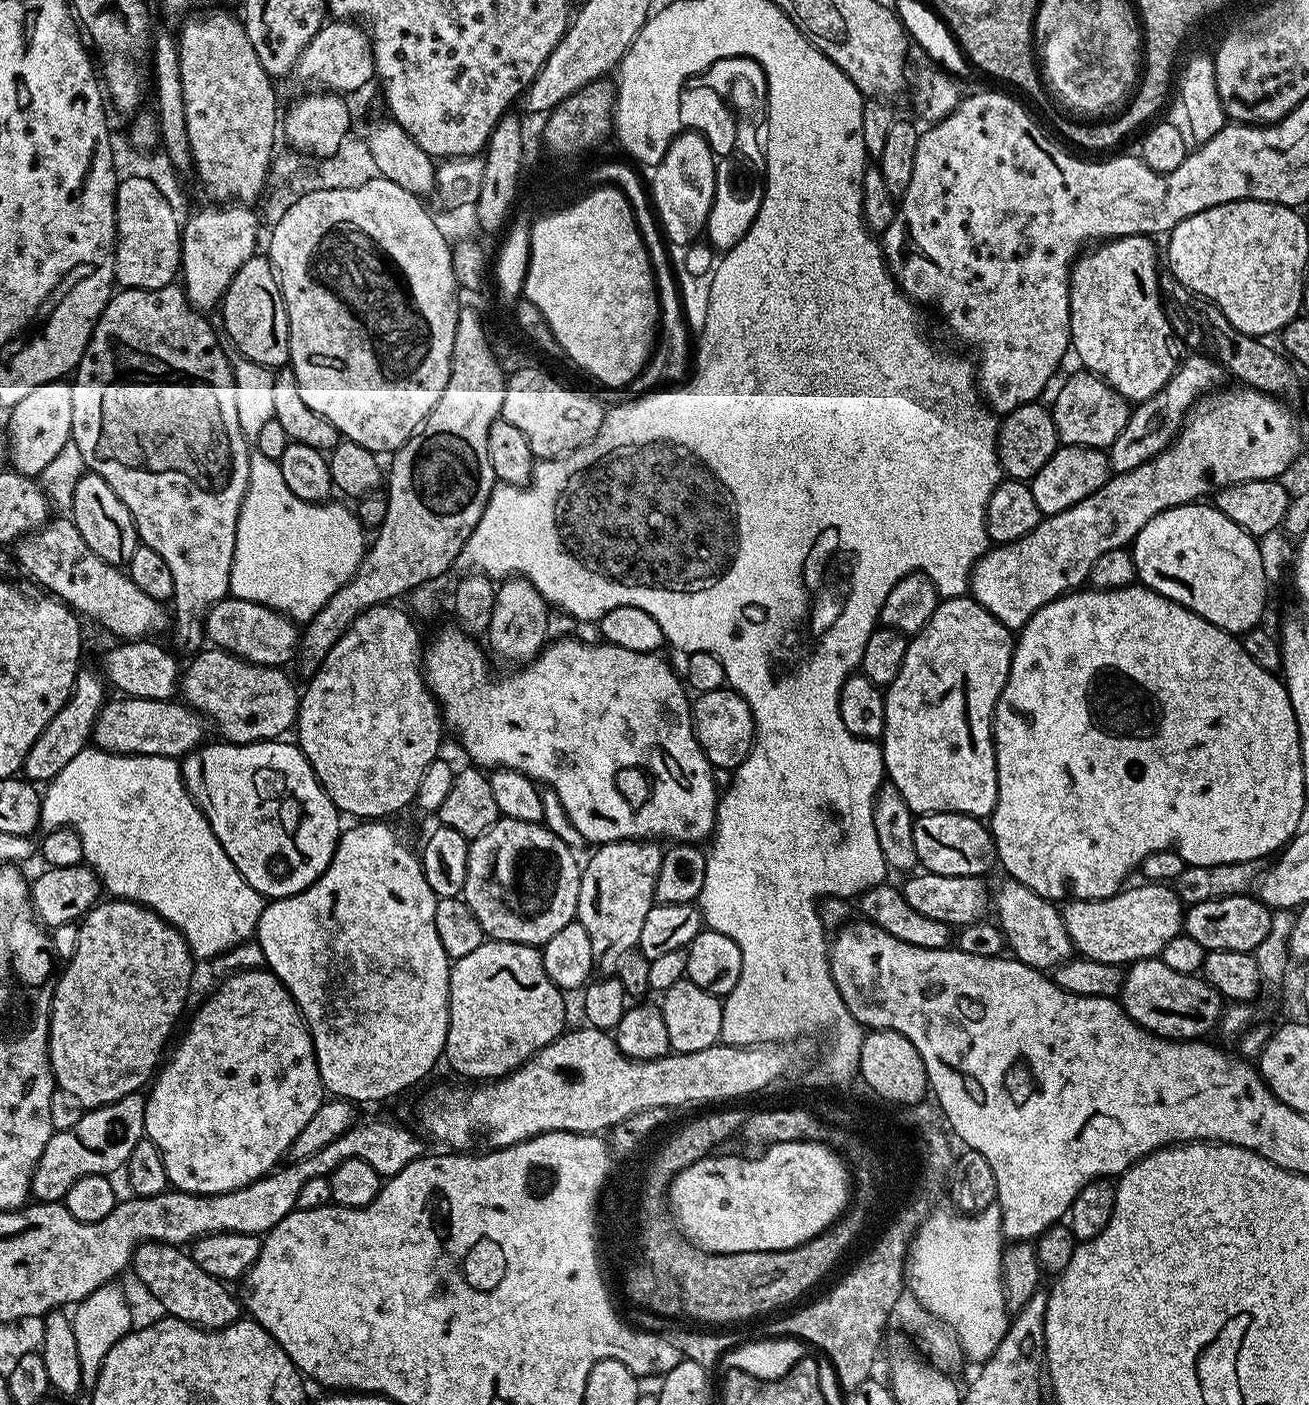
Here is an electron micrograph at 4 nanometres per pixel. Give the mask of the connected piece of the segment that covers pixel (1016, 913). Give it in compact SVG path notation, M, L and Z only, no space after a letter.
M1012 877L1003 879L992 888L992 908L994 912L996 910L997 925L1006 939L1009 951L1013 951L1013 957L1043 972L1054 970L1071 959L1074 954L1072 939L1059 907Z

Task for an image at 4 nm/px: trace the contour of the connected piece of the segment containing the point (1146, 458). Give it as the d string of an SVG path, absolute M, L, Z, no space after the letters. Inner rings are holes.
M1192 354L1189 360L1181 359L1175 374L1149 400L1141 400L1131 409L1122 434L1107 449L1108 463L1113 473L1129 472L1146 462L1150 462L1160 452L1167 450L1184 426L1196 401L1213 391L1220 380L1222 368L1211 355Z

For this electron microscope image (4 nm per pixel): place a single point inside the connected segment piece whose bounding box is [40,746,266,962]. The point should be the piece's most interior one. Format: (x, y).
(143, 835)

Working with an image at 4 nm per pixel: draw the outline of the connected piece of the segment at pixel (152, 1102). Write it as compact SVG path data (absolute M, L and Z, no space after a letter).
M267 970L241 971L219 985L220 989L201 1006L188 1028L188 1033L180 1040L176 1053L159 1069L154 1083L151 1085L144 1105L144 1134L147 1140L154 1142L162 1154L162 1166L166 1166L168 1183L177 1192L190 1194L226 1194L230 1190L238 1190L258 1178L268 1175L288 1156L288 1148L302 1134L302 1126L314 1118L314 1110L318 1110L326 1093L320 1082L320 1071L316 1065L316 1055L312 1045L312 1034L304 1022L304 1015L294 1002L294 998L286 990L286 986L273 972Z

